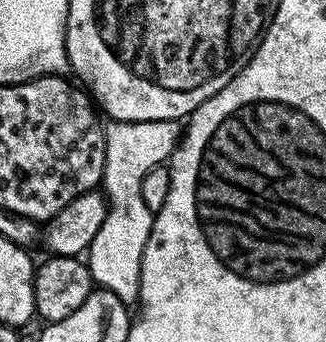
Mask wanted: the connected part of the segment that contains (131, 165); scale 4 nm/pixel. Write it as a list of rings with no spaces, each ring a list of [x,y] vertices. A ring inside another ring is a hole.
[[[114,120],[105,128],[103,195],[109,201],[109,209],[103,226],[99,226],[99,234],[91,242],[87,263],[94,285],[111,290],[126,306],[136,305],[141,295],[141,259],[155,215],[143,202],[143,174],[151,166],[164,164],[172,157],[182,131],[182,125],[175,120]]]

